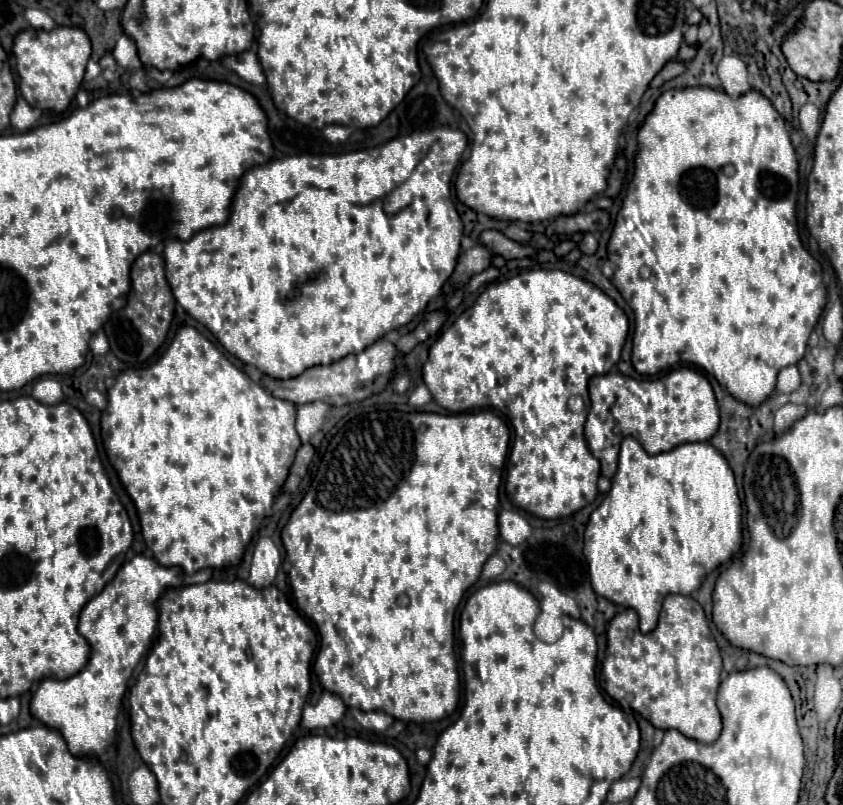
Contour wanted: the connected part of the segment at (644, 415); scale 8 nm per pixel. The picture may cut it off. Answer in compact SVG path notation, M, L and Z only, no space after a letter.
M678 368L656 380L634 380L624 374L594 376L588 382L590 410L586 418L586 442L602 466L602 476L616 474L618 448L626 436L634 436L648 454L668 452L684 442L706 442L718 430L718 404L706 376L694 368Z

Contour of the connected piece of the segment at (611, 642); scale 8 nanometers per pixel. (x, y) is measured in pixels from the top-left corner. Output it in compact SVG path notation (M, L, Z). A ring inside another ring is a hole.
M668 594L660 612L660 622L650 634L640 632L634 610L624 610L610 622L600 686L614 702L620 704L622 710L642 714L652 726L660 730L678 730L692 740L712 744L722 732L722 720L716 708L716 692L722 680L722 668L722 656L710 632L710 624L702 606L692 596Z

